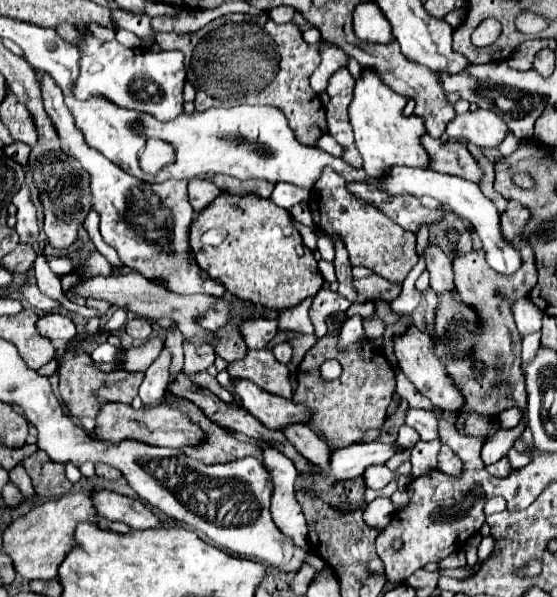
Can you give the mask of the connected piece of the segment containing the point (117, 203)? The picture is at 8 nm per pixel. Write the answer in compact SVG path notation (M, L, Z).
M34 69L34 73L42 87L44 109L60 137L62 153L78 159L82 169L90 173L92 209L100 215L100 233L104 241L118 251L122 263L144 275L148 281L162 283L168 291L178 295L206 293L220 297L222 293L226 293L226 289L222 289L222 285L218 285L214 279L202 279L200 267L190 261L188 229L196 211L188 203L188 181L164 181L150 185L118 169L118 165L86 145L82 133L78 133L78 127L74 125L74 117L70 117L70 109L66 109L62 91L54 83L54 79L38 69Z

